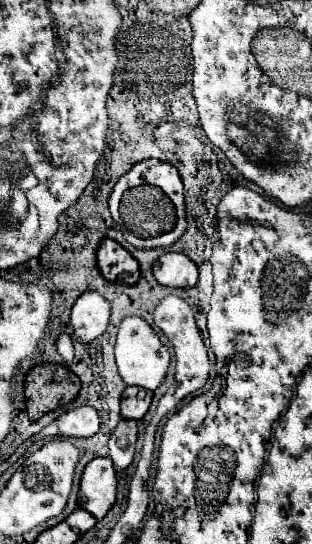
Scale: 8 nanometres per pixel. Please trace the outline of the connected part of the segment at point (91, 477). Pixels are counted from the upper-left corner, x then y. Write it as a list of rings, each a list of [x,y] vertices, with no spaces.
[[[93,458],[81,476],[79,506],[93,514],[97,520],[107,514],[115,502],[115,468],[109,458]]]

